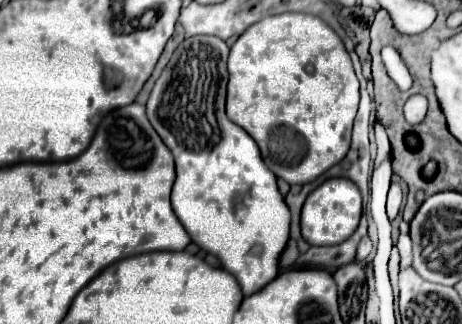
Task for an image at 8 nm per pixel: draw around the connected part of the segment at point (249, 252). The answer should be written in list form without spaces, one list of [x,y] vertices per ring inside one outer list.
[[[192,36],[186,38],[172,54],[168,66],[156,80],[146,102],[146,114],[170,148],[176,160],[176,182],[172,188],[172,208],[190,234],[192,242],[210,254],[216,254],[224,270],[236,276],[244,296],[262,290],[280,272],[278,258],[288,242],[290,210],[278,190],[278,178],[262,164],[258,146],[250,140],[248,132],[226,116],[226,86],[228,86],[228,54],[230,46],[218,36]]]

